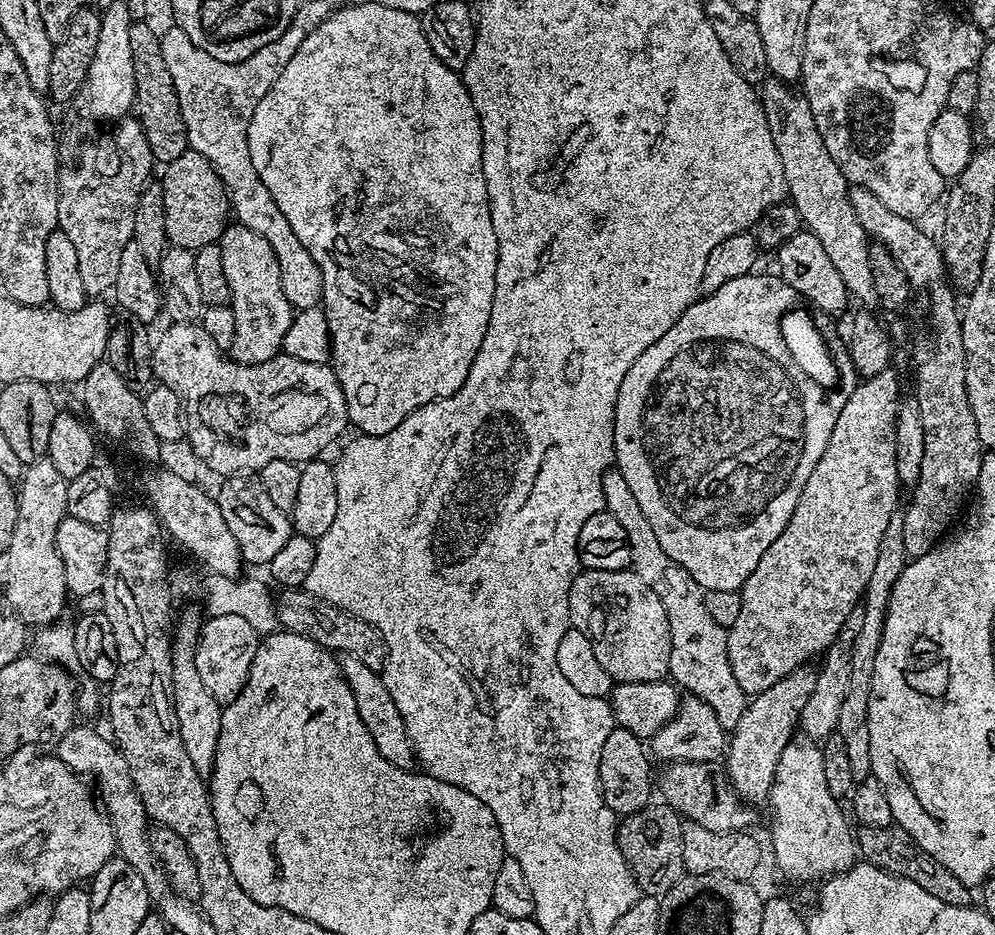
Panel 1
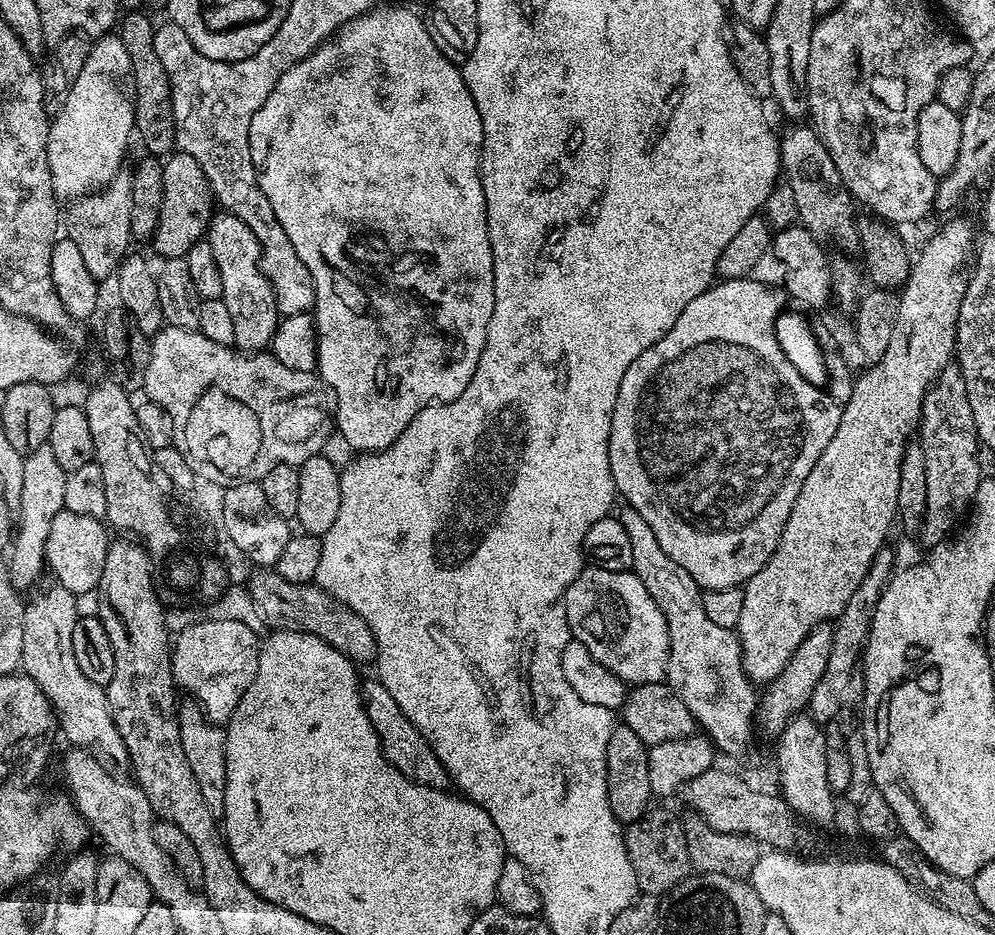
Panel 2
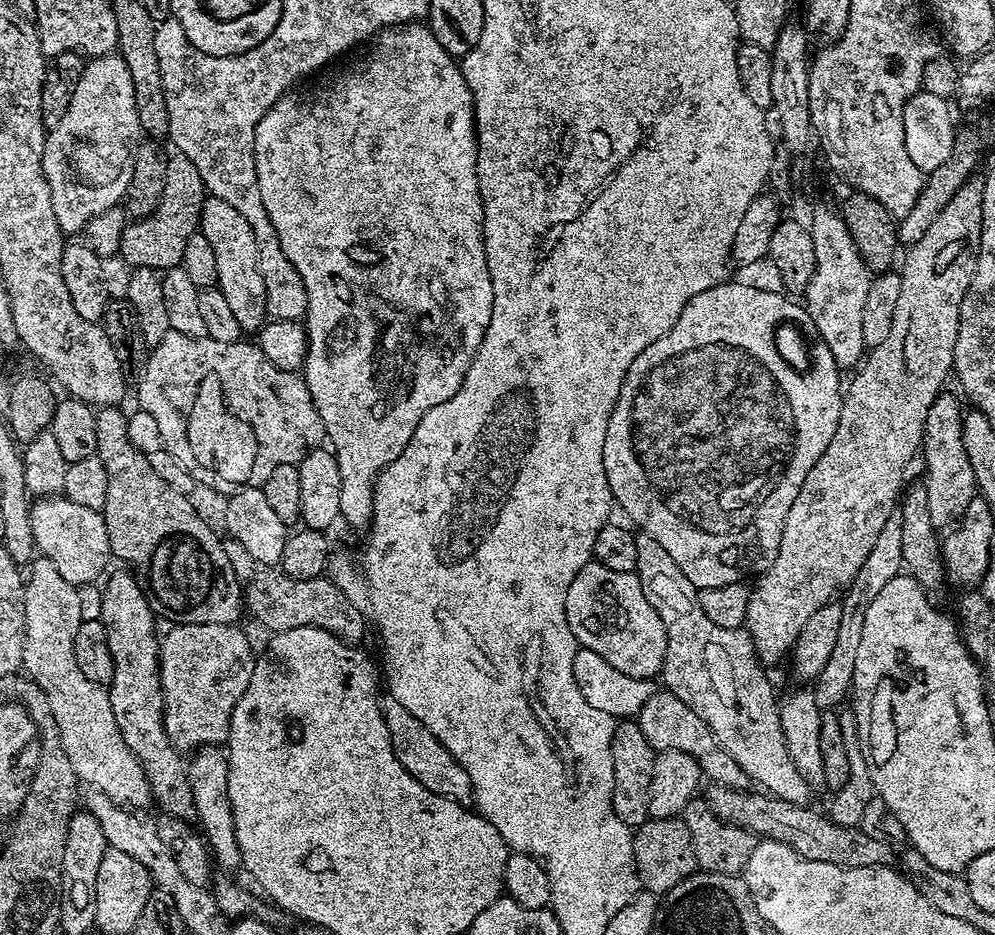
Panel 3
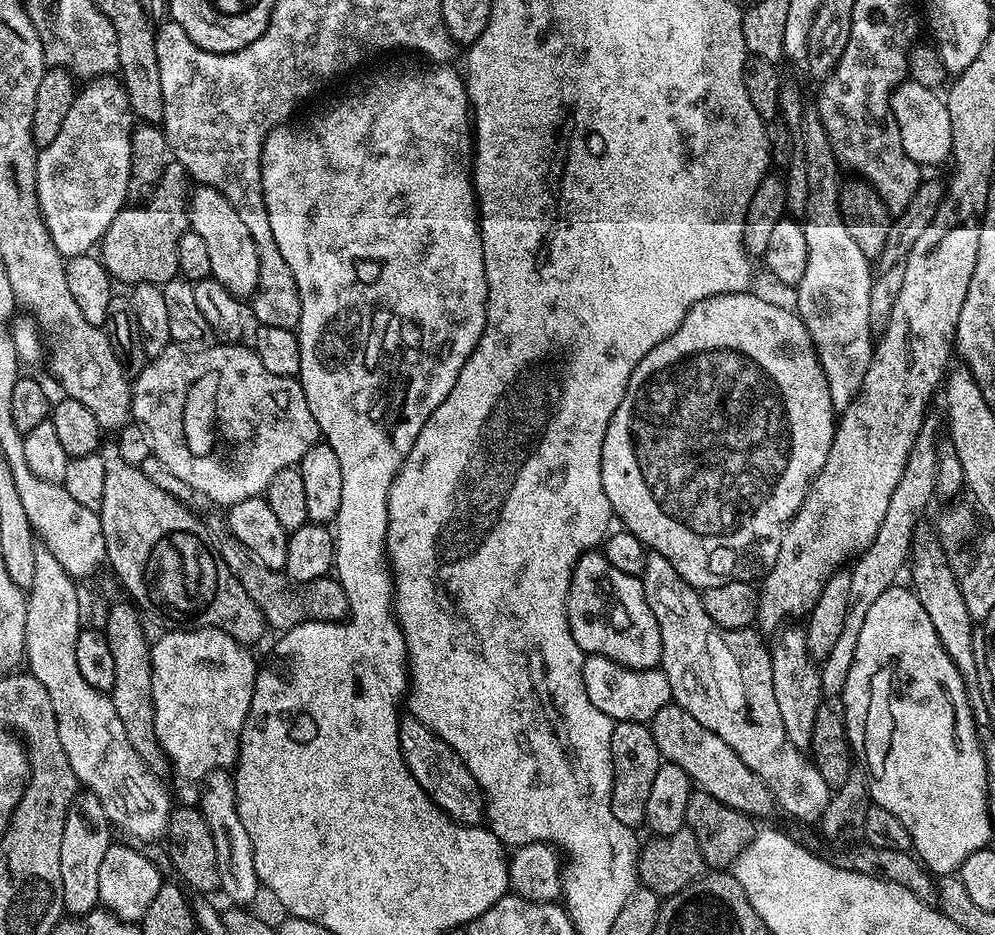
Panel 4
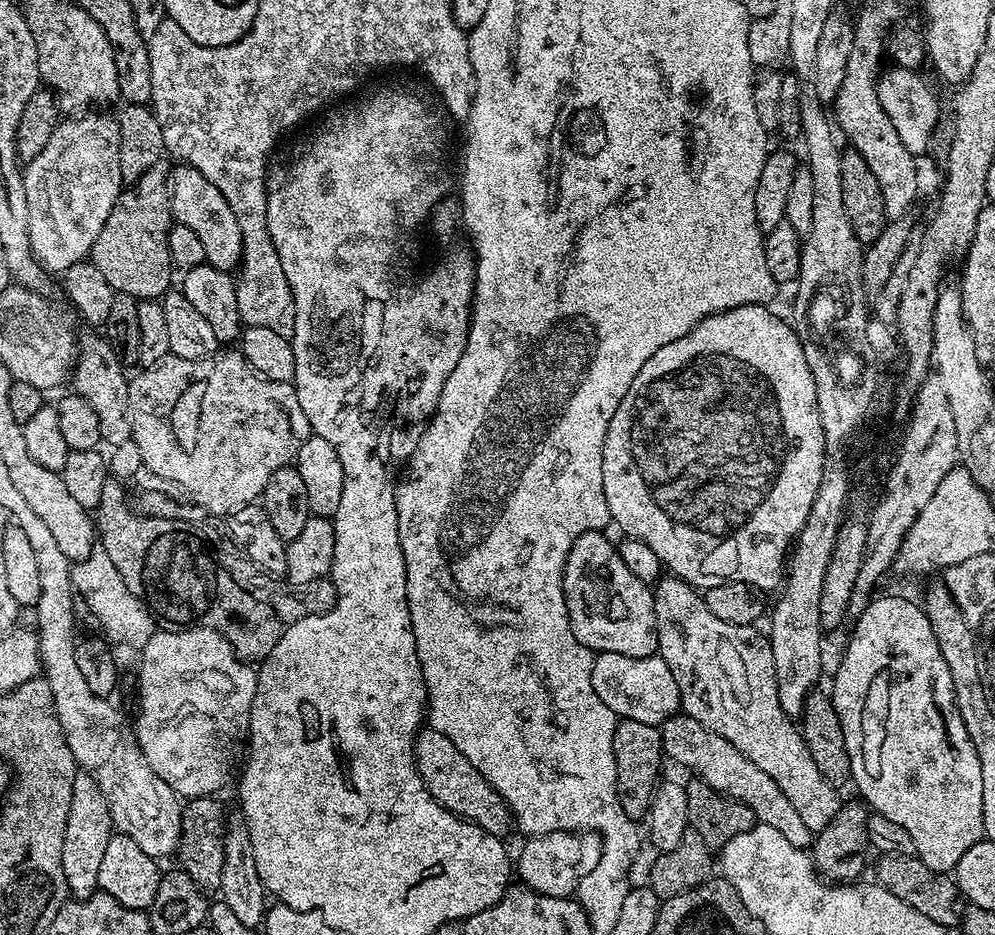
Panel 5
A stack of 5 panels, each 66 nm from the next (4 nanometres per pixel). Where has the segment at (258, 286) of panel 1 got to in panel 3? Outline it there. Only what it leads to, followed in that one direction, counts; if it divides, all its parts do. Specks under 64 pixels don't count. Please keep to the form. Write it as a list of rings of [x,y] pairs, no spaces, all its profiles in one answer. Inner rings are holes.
[[[209,195],[204,201],[198,231],[209,240],[214,249],[214,259],[218,265],[218,287],[222,294],[226,294],[226,303],[234,318],[238,318],[241,333],[259,333],[269,315],[266,306],[266,282],[262,282],[254,230],[250,230],[246,218],[242,218],[242,214],[238,214],[238,210],[230,206],[230,202],[222,202],[222,198]]]

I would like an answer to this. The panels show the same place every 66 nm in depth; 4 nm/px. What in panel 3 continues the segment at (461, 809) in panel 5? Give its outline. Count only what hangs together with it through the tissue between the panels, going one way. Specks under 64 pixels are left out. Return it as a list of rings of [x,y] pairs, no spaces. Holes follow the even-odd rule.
[[[392,695],[383,697],[380,709],[386,722],[386,730],[390,730],[394,754],[398,762],[402,762],[404,769],[418,782],[422,782],[426,790],[467,805],[472,800],[470,774],[462,770],[462,766],[453,758],[450,750],[446,750],[446,746],[442,746],[442,742],[438,742],[438,738],[430,734],[430,730],[426,730],[426,726],[422,726],[422,722],[418,722],[418,718],[414,718],[414,714],[410,714],[410,710],[406,710],[406,706],[399,704]]]

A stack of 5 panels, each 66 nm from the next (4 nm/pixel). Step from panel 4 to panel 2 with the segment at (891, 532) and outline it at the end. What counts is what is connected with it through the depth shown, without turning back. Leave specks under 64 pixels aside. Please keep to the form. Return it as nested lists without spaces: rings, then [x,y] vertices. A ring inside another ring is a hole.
[[[885,546],[874,558],[866,578],[862,578],[862,586],[854,590],[850,597],[850,602],[842,610],[842,614],[836,617],[832,633],[834,642],[830,649],[830,658],[826,665],[826,671],[822,673],[822,678],[818,681],[818,686],[814,686],[814,694],[810,694],[806,712],[817,724],[827,726],[837,719],[842,710],[842,702],[846,696],[846,686],[850,686],[850,678],[858,671],[858,665],[862,660],[864,643],[868,641],[868,631],[872,625],[872,615],[876,609],[878,598],[883,594],[888,581],[894,575],[892,568],[891,547]]]

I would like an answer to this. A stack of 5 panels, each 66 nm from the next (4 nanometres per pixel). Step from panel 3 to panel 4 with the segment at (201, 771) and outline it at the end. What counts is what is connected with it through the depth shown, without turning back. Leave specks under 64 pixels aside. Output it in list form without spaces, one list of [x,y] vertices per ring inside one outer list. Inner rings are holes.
[[[227,771],[212,772],[202,781],[204,793],[200,796],[198,807],[206,818],[206,826],[210,826],[210,834],[214,837],[214,854],[218,858],[219,891],[229,896],[236,906],[252,906],[256,895],[262,892],[258,878],[258,870],[254,870],[254,846],[250,843],[250,834],[246,834],[246,826],[242,826],[242,817],[238,814],[236,801],[236,782]]]

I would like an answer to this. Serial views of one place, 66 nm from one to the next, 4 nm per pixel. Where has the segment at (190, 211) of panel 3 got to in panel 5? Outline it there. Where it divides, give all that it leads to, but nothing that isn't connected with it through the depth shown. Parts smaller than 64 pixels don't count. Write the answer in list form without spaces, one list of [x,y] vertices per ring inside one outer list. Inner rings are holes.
[[[151,168],[142,174],[133,184],[127,185],[120,191],[114,202],[114,210],[110,210],[110,218],[106,218],[106,226],[102,226],[102,234],[94,242],[90,253],[90,263],[98,266],[99,272],[104,275],[106,282],[110,282],[115,293],[130,294],[137,300],[159,301],[169,289],[173,287],[172,275],[174,269],[170,258],[168,245],[168,231],[172,229],[172,198],[170,184],[160,170]]]

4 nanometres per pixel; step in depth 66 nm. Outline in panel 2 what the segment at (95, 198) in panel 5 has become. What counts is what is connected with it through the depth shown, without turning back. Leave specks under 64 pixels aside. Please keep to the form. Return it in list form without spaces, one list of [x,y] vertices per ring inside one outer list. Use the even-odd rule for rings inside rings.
[[[112,32],[97,37],[89,47],[86,63],[70,90],[70,98],[66,98],[66,106],[62,106],[62,110],[55,113],[48,130],[50,174],[54,190],[61,201],[75,202],[93,190],[103,189],[121,175],[121,166],[135,131],[134,97],[132,63],[130,54],[126,54],[122,38]]]

